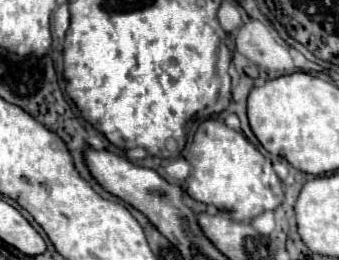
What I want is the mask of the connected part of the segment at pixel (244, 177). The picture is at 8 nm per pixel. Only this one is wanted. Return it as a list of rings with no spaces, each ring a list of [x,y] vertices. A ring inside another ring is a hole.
[[[209,118],[199,126],[199,134],[191,146],[193,170],[187,180],[187,194],[203,204],[213,204],[206,205],[205,212],[209,216],[223,216],[235,222],[251,224],[263,236],[266,234],[266,229],[267,232],[274,233],[272,232],[274,226],[269,222],[276,219],[276,211],[269,210],[275,210],[283,202],[283,190],[281,190],[281,182],[273,174],[273,168],[263,166],[263,160],[265,160],[263,154],[251,142],[247,142],[243,132],[231,130],[223,120]]]

